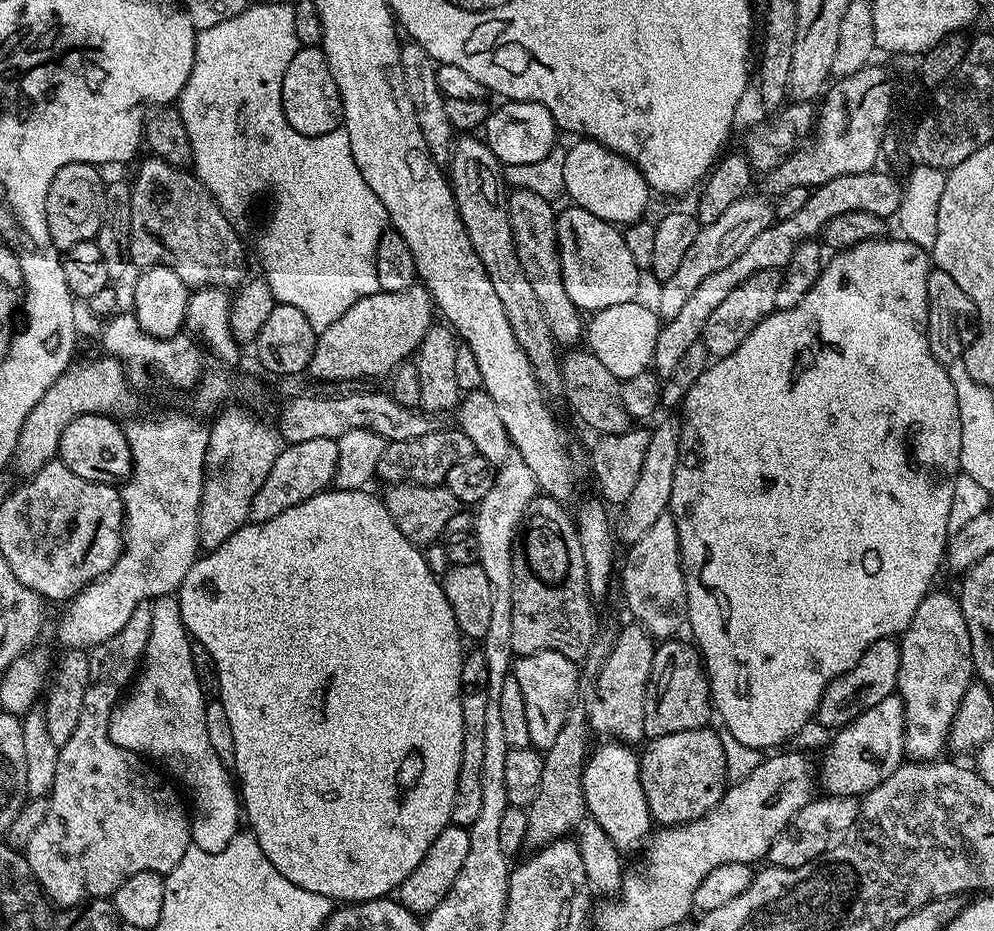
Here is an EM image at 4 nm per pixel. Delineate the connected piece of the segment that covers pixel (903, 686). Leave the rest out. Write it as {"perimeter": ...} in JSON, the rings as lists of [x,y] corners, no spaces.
{"perimeter":[[[933,590],[914,610],[910,626],[899,637],[900,661],[898,662],[898,682],[896,692],[904,703],[904,755],[912,762],[935,760],[950,740],[952,723],[958,714],[958,706],[966,690],[974,682],[972,667],[972,647],[970,630],[966,630],[966,618],[960,609],[959,599],[948,592]]]}

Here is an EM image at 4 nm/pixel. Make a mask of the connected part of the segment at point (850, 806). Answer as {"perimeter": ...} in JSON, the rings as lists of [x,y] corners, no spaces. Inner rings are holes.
{"perimeter":[[[817,795],[774,838],[766,857],[767,863],[774,868],[797,868],[814,862],[825,852],[832,849],[833,844],[844,839],[845,834],[854,826],[860,813],[860,800],[855,796]]]}

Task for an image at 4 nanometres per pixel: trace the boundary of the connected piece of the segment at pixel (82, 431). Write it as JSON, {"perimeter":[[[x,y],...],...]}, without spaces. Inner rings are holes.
{"perimeter":[[[98,412],[82,414],[62,430],[58,458],[78,478],[86,478],[99,484],[119,485],[132,475],[132,451],[130,442],[126,442],[121,421],[110,416],[101,416]]]}

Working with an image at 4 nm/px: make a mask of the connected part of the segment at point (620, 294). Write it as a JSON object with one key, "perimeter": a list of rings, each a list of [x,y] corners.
{"perimeter":[[[568,206],[556,218],[556,246],[560,250],[560,265],[562,266],[562,282],[566,286],[566,294],[570,294],[570,302],[585,313],[601,312],[610,306],[631,304],[637,299],[636,291],[640,288],[642,270],[634,262],[630,249],[624,241],[624,233],[615,224],[590,214],[590,210]]]}

